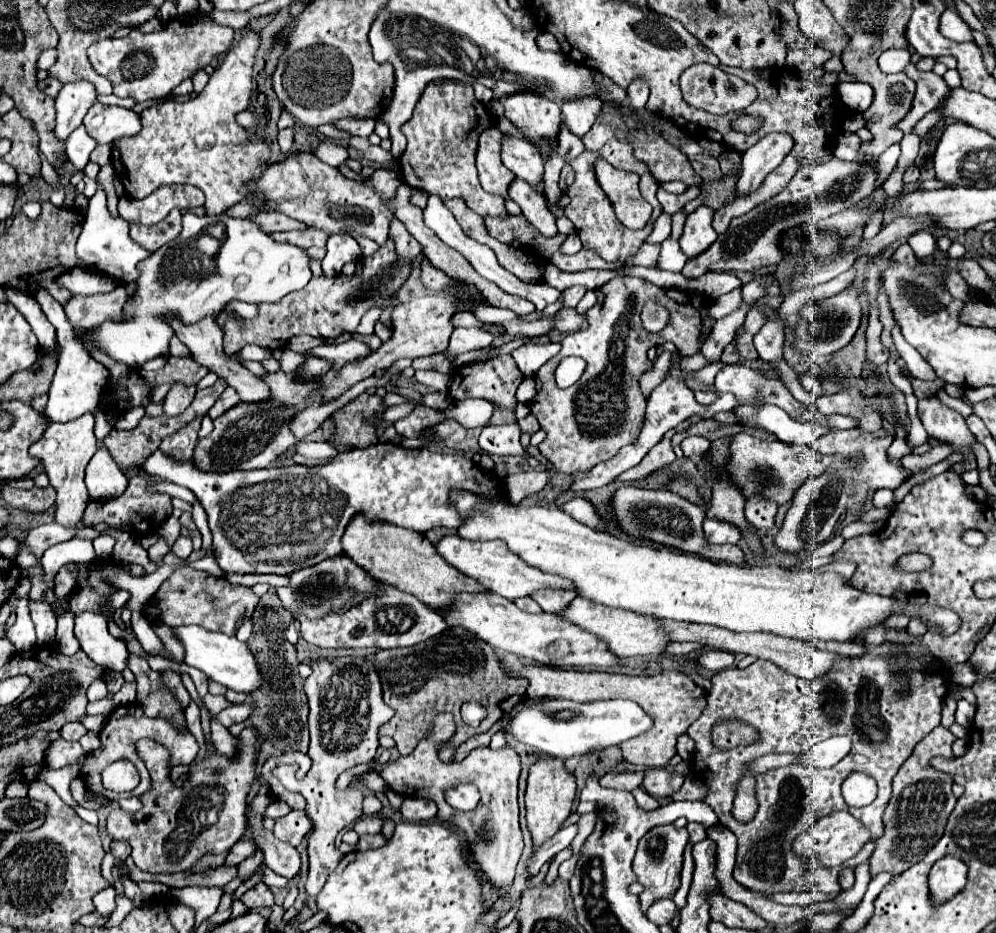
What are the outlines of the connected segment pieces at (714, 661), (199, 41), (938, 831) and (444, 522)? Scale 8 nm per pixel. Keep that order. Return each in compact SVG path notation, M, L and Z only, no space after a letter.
M707 649L701 653L699 663L709 671L723 671L733 665L733 655L725 651L717 651L717 649Z
M195 11L189 15L179 15L177 19L171 19L169 23L163 25L161 31L153 33L131 33L129 37L123 39L101 39L89 47L89 59L91 65L97 73L109 77L113 83L113 93L117 97L131 97L135 101L149 101L149 99L163 99L167 97L181 81L193 77L199 69L209 65L217 55L229 51L233 45L233 29L217 25L209 15Z
M945 727L933 729L917 747L913 749L913 755L901 765L899 773L893 781L893 797L885 809L883 821L885 821L885 835L877 839L877 847L871 855L871 875L875 877L881 871L891 871L895 875L903 873L911 865L919 863L929 849L935 847L935 843L943 837L947 819L955 807L955 797L951 793L953 779L949 775L935 771L929 765L929 759L935 755L951 755L951 743L955 741L953 733Z
M379 441L371 447L365 447L365 449L349 449L349 451L343 451L339 453L337 457L329 459L325 465L315 465L315 467L307 467L307 465L283 465L283 467L267 467L267 469L253 469L253 471L227 471L227 473L213 473L213 471L201 471L193 459L187 459L187 461L179 461L167 453L163 453L161 449L153 451L141 465L139 469L147 475L155 475L155 477L161 477L163 481L171 481L175 485L181 485L181 487L187 487L189 491L193 491L193 495L201 501L201 505L205 507L207 511L207 517L209 517L209 527L211 527L211 533L213 533L213 547L217 551L217 565L227 571L227 573L275 573L275 575L291 575L299 569L305 569L305 567L313 567L317 563L321 563L323 559L331 559L331 557L337 557L337 555L343 555L343 547L341 547L341 537L345 533L345 527L349 525L349 521L355 517L355 515L365 515L367 521L381 521L381 523L391 523L391 525L397 525L397 527L405 527L405 529L411 529L411 531L417 531L419 535L425 535L427 531L435 529L435 527L449 527L449 529L457 529L461 527L461 523L465 523L465 517L459 515L459 511L449 503L449 495L451 491L469 491L473 495L479 495L483 497L485 501L481 503L479 509L485 509L489 505L493 505L493 499L501 499L499 493L503 493L503 485L501 485L501 479L493 473L493 471L487 471L487 469L481 469L473 459L471 455L465 455L465 453L447 453L447 451L435 451L435 449L429 449L429 447L421 447L421 449L405 449L401 445L395 445L395 443L389 443L389 441Z

